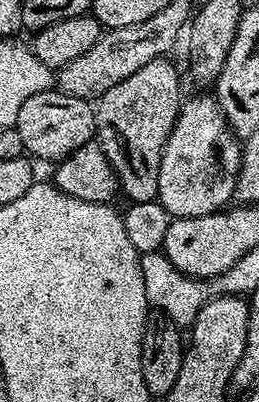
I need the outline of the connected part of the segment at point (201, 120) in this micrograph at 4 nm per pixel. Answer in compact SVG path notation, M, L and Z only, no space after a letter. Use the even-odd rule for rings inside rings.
M212 96L189 97L161 152L157 201L170 217L202 217L226 207L234 197L242 147Z

